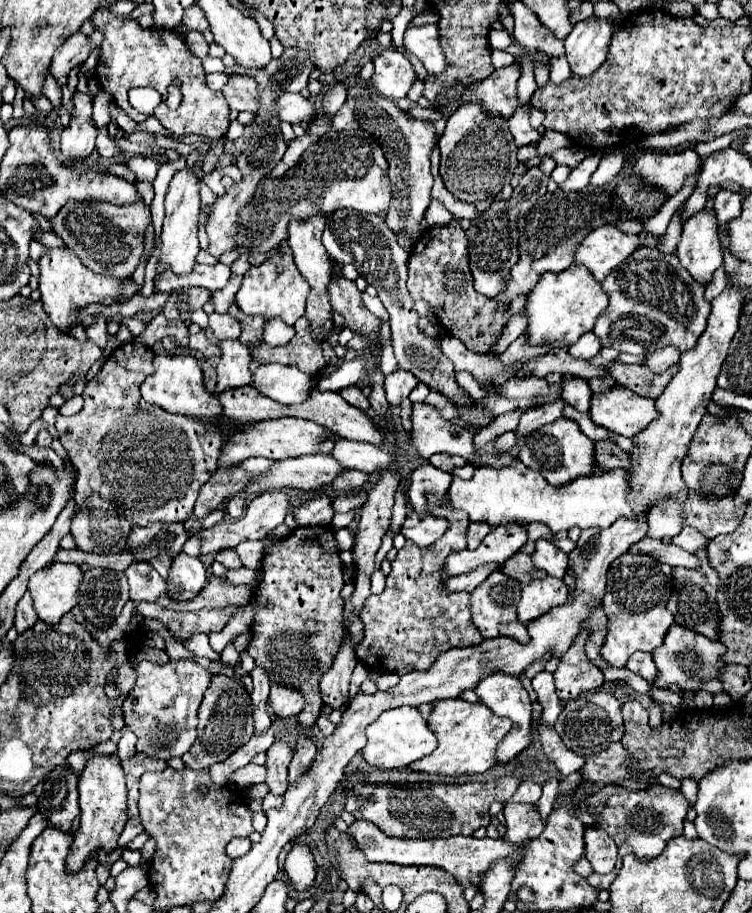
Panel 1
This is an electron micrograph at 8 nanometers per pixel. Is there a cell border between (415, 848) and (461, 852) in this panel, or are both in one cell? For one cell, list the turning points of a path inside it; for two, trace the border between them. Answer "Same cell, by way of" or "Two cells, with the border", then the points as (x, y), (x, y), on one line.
Same cell, by way of (427, 850)

